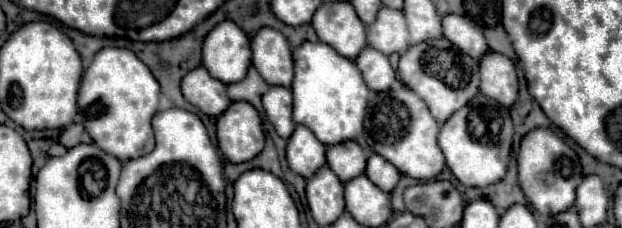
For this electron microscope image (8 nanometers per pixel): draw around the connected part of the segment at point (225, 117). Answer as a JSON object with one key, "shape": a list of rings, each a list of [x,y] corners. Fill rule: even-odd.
{"shape":[[[233,101],[227,107],[227,111],[217,117],[217,145],[219,145],[221,153],[225,155],[225,159],[231,163],[243,163],[243,161],[253,159],[257,153],[261,153],[261,149],[265,145],[265,137],[263,137],[259,113],[251,103]]]}

